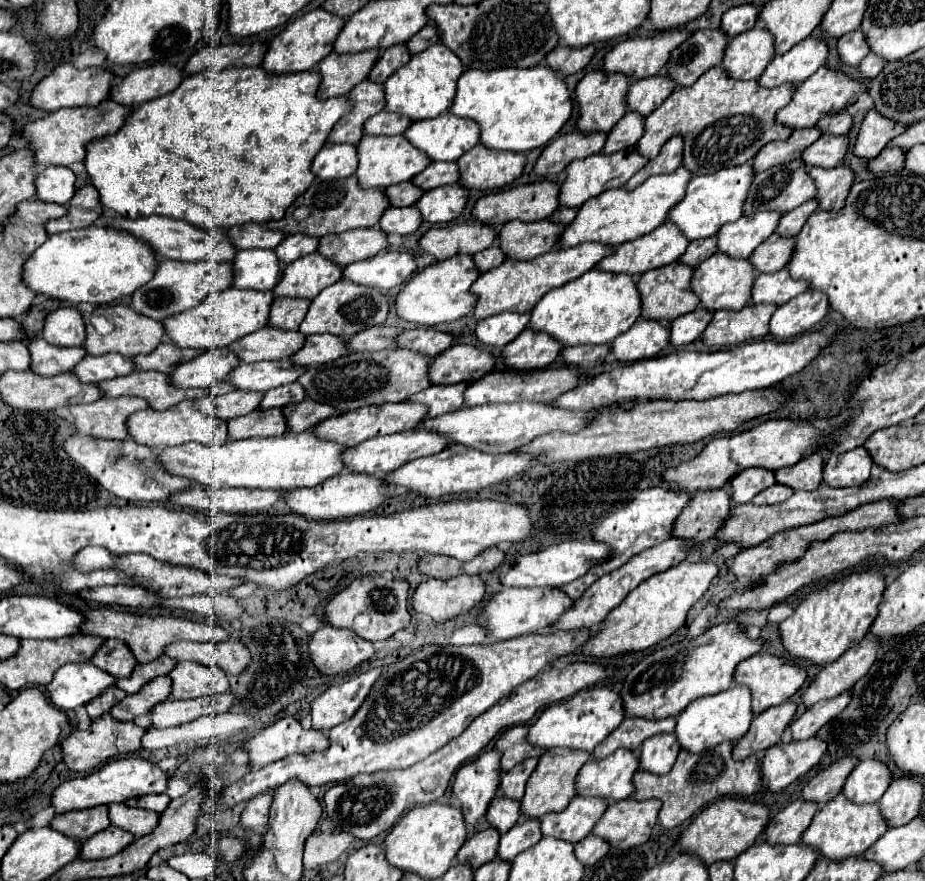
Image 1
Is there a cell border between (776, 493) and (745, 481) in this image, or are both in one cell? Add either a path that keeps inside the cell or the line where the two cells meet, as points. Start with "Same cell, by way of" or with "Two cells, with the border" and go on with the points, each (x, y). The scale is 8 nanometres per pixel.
Two cells, with the border (752, 503), (752, 500), (760, 492), (762, 492), (762, 490), (766, 490), (766, 488), (773, 486), (775, 483)

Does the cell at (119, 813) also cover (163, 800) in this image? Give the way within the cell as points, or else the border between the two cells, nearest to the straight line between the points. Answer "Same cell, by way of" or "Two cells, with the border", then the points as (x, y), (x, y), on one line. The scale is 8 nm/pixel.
Two cells, with the border (125, 803), (128, 806), (133, 806), (136, 808), (145, 808), (146, 810), (153, 810), (154, 812), (161, 813)

